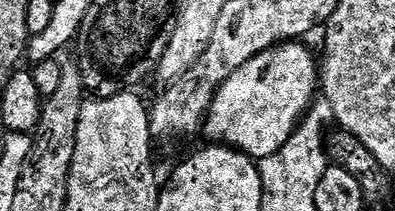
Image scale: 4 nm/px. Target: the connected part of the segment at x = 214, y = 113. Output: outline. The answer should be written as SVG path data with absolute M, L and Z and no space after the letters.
M282 43L255 55L239 67L223 83L209 113L203 133L213 143L224 143L247 156L260 159L275 155L297 129L301 118L309 112L319 89L319 65L305 43Z

